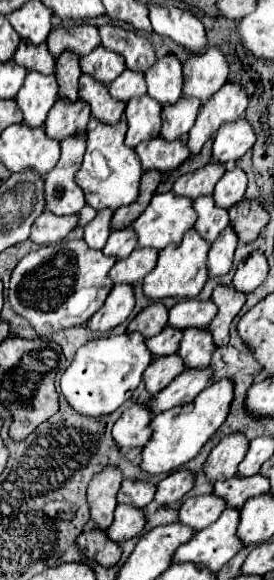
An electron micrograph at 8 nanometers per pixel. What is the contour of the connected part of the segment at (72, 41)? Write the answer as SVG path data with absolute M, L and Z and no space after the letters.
M85 22L69 26L69 28L55 28L51 30L47 38L47 46L55 58L63 50L73 50L75 54L85 56L99 44L101 44L101 38L99 38L97 26L85 24Z

